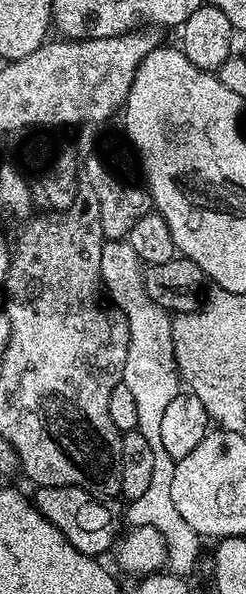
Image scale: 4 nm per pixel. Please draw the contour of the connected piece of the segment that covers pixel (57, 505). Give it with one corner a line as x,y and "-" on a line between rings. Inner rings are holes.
37,486
35,492
37,495
32,495
31,498
33,505
40,510
43,517
49,518
51,524
55,524
63,532
63,536
76,550
84,554
102,556
101,554
107,553
109,549
109,553
114,549
122,533
121,522
123,526
123,506
120,506
122,505
120,501
113,498
102,498
101,495
93,494
78,486

